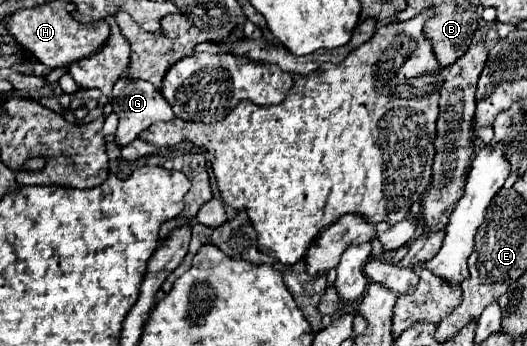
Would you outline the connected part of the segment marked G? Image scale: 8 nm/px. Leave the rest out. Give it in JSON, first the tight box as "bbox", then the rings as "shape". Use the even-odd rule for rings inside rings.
{"bbox":[110,77,174,145],"shape":[[[120,77],[114,83],[112,95],[110,95],[110,105],[112,105],[112,111],[120,117],[118,131],[116,131],[118,145],[128,145],[130,141],[134,141],[138,137],[140,131],[144,131],[152,123],[170,121],[174,117],[174,111],[172,111],[170,103],[164,99],[164,95],[150,81],[142,81],[142,79],[134,81],[128,77]]]}

